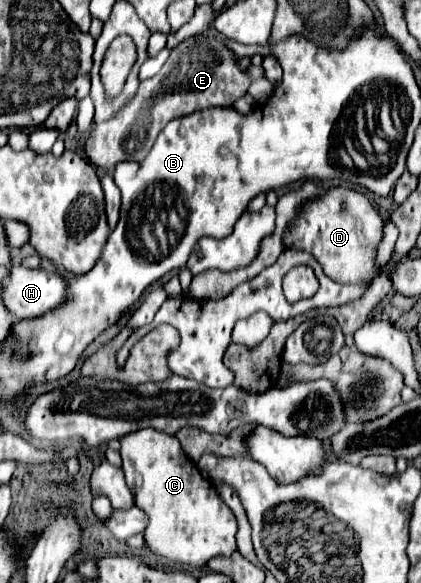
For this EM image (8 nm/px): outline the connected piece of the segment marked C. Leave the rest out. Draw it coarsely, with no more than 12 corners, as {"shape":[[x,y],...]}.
{"shape":[[173,435],[121,439],[145,545],[203,567],[237,519]]}

